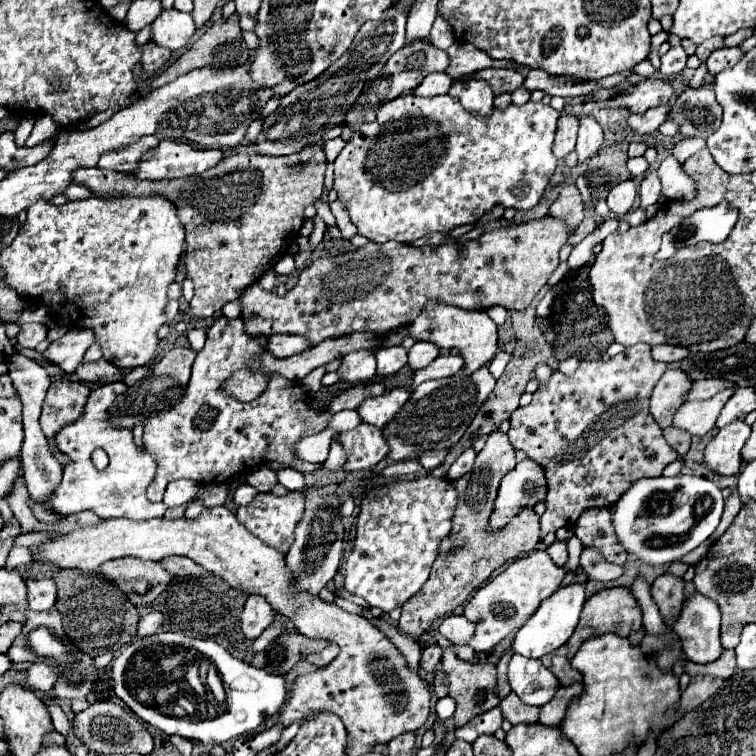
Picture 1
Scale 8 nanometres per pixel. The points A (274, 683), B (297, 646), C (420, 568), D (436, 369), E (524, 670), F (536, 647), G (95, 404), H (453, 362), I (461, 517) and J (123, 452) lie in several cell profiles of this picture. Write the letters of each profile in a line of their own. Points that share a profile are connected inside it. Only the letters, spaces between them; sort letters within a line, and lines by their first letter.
A
B
C
D H
E
F
G J
I

